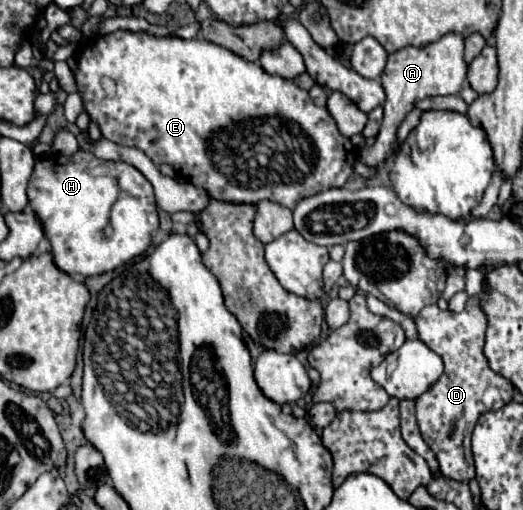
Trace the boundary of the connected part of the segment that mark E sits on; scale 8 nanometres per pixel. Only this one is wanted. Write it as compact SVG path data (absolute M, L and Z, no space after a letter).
M128 30L98 34L98 36L94 36L94 42L88 40L82 46L82 52L78 56L78 68L74 72L74 80L76 80L78 92L84 100L84 108L88 112L90 120L94 120L98 124L98 128L106 140L112 140L122 146L134 146L134 148L140 146L140 150L156 166L170 164L178 176L182 176L184 180L188 180L190 184L194 184L198 188L206 190L210 194L210 198L214 198L214 200L242 202L242 204L258 204L260 200L270 200L270 202L276 202L276 204L282 204L282 206L294 210L294 206L302 198L314 196L328 188L344 186L354 170L356 148L350 144L350 140L346 136L342 136L338 132L338 126L336 126L334 118L330 116L330 112L326 108L314 106L314 102L310 102L310 96L306 90L298 88L292 80L286 80L280 76L270 76L262 70L260 64L246 62L244 58L238 58L234 52L230 52L222 46L214 46L212 42L206 42L206 40L196 40L196 38L184 40L178 36L152 36L146 32L128 32Z

